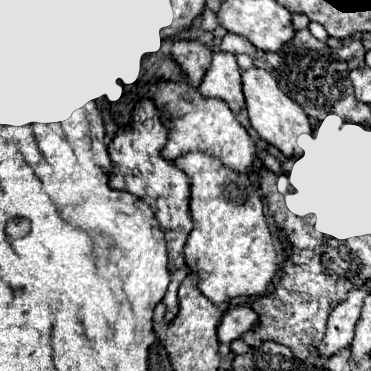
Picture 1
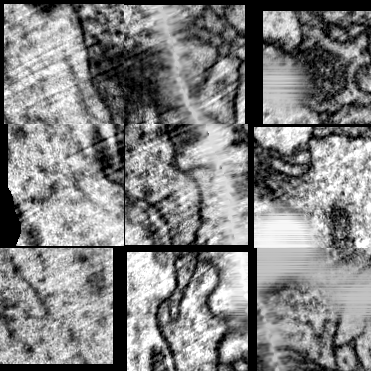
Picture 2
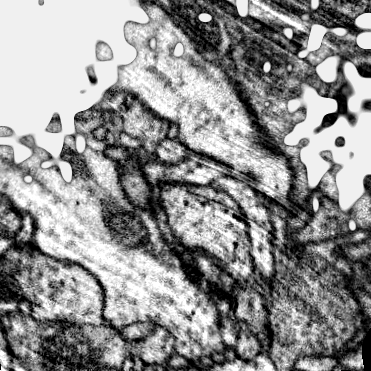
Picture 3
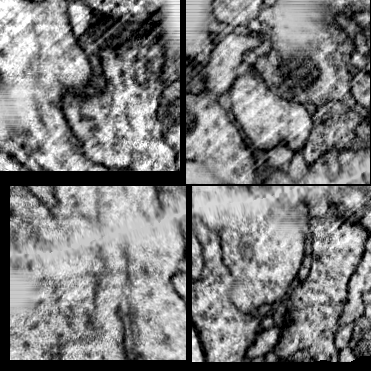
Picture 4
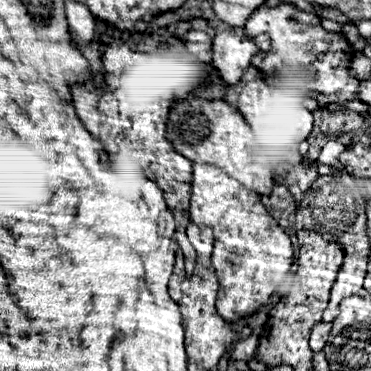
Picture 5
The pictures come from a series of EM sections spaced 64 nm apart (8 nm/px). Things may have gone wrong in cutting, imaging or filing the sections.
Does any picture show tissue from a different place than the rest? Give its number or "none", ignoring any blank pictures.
3

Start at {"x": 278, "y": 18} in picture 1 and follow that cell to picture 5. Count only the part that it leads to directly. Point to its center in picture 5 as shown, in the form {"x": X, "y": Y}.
{"x": 232, "y": 7}

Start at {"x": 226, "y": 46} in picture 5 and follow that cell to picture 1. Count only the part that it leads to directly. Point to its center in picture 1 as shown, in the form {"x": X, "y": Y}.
{"x": 223, "y": 81}

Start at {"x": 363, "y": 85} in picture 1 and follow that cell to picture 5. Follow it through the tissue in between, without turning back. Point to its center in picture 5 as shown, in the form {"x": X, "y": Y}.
{"x": 370, "y": 92}

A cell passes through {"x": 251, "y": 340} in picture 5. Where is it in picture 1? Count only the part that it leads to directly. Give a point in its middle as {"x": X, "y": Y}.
{"x": 240, "y": 319}

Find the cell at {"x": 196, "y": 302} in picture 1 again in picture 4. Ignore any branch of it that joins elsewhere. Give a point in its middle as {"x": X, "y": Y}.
{"x": 226, "y": 332}

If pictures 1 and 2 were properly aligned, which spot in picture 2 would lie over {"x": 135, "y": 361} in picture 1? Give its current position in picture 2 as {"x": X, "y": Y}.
{"x": 138, "y": 362}

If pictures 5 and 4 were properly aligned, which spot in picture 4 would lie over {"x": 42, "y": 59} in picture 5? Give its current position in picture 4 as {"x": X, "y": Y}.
{"x": 35, "y": 48}

